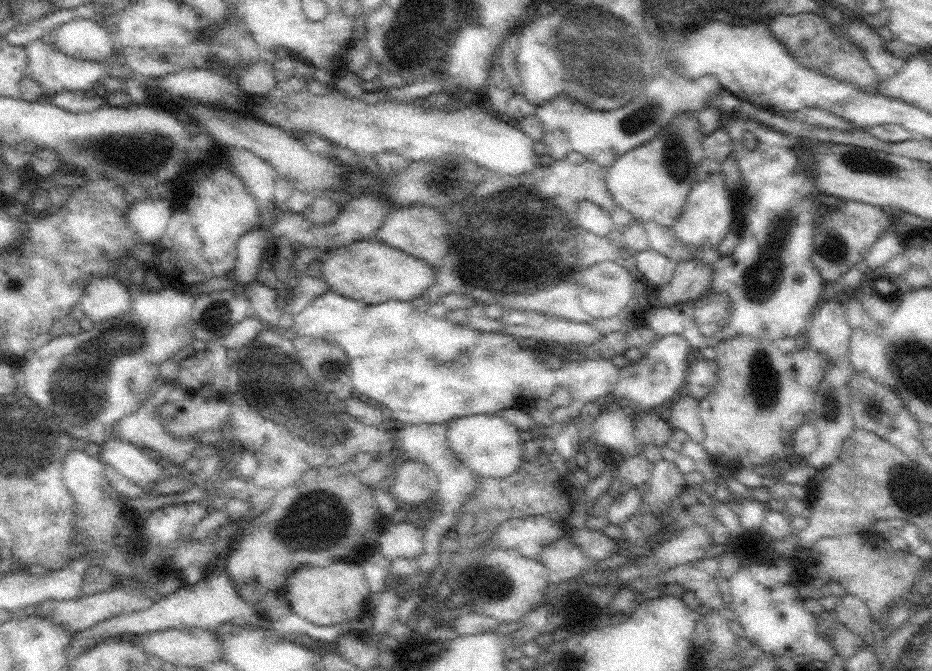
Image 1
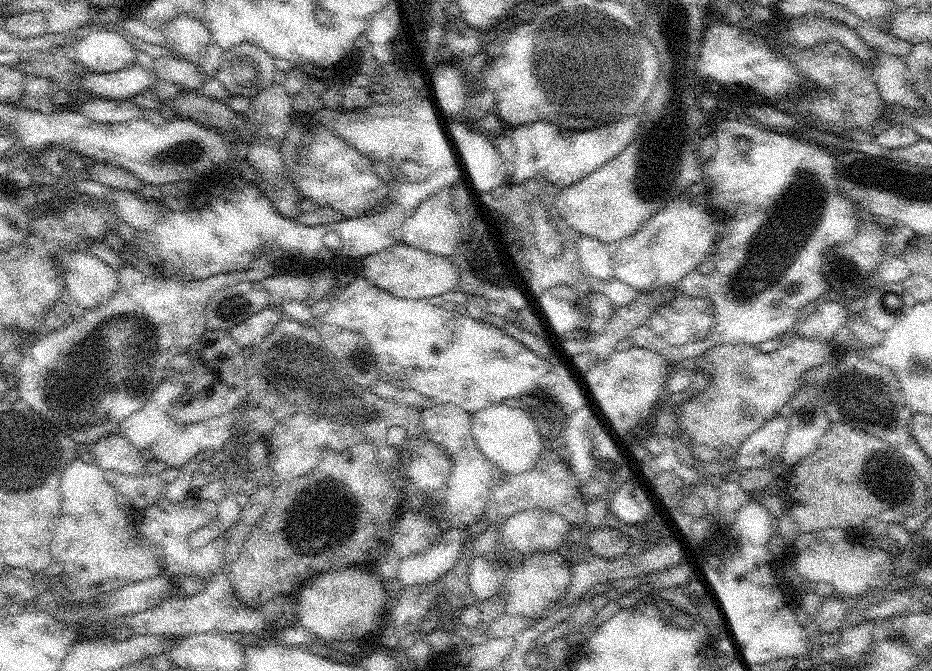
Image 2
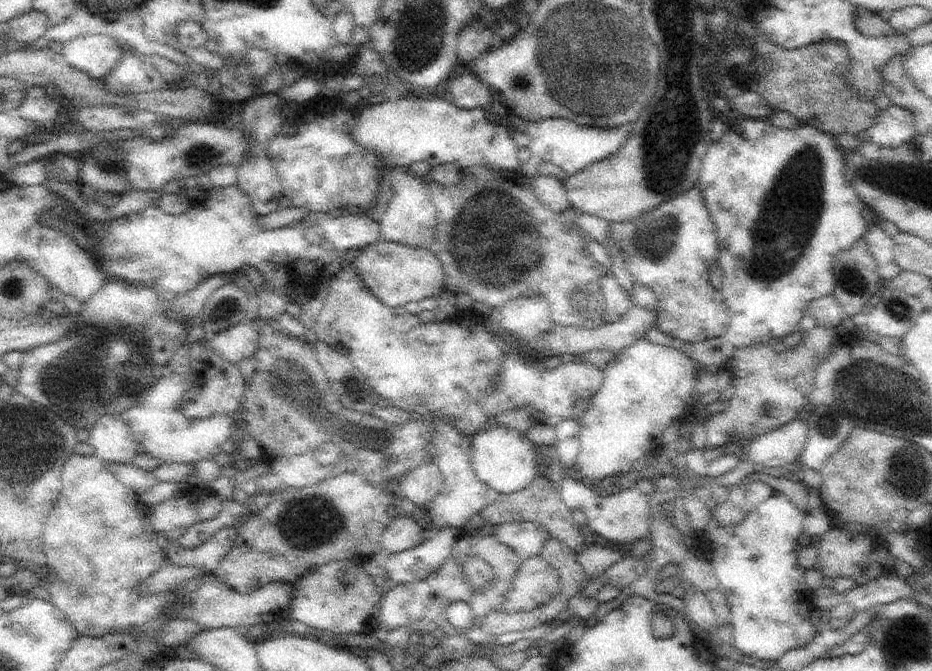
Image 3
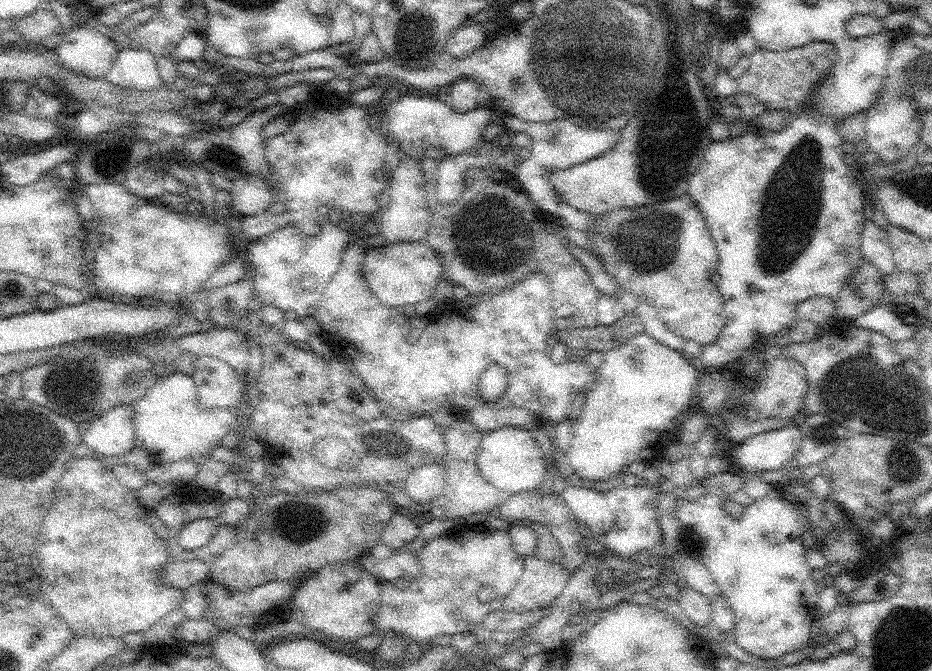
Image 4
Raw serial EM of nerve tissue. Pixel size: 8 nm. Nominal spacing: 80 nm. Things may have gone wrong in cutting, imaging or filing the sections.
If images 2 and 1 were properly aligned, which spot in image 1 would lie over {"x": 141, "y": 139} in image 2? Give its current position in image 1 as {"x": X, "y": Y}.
{"x": 120, "y": 131}

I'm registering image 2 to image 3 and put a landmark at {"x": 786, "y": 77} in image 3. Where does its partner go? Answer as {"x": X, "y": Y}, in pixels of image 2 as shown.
{"x": 784, "y": 86}

